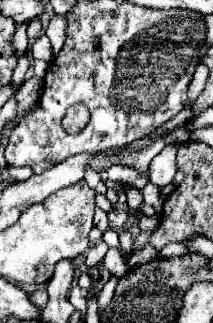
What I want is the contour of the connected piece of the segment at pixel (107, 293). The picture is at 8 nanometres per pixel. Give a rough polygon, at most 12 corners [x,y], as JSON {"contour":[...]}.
{"contour":[[110,275],[98,295],[98,305],[112,301],[118,277]]}

